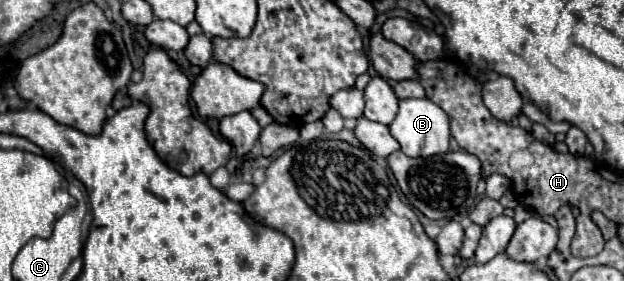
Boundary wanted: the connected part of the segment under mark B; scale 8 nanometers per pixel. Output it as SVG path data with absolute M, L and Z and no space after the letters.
M402 99L396 119L390 123L392 137L400 143L402 153L408 157L432 157L450 151L450 119L444 109L430 99Z

